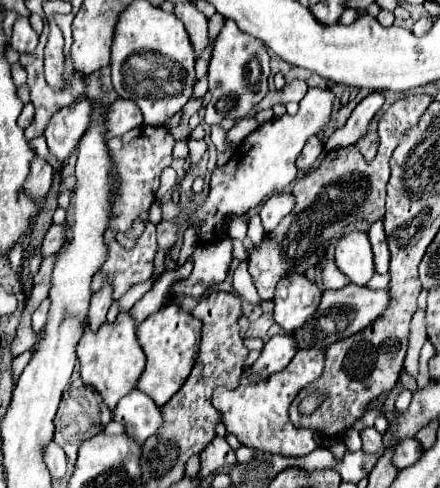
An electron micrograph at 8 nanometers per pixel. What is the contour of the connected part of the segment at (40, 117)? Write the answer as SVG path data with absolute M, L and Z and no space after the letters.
M45 21L45 29L41 33L41 39L39 39L39 45L37 49L31 53L31 55L21 55L21 63L25 65L27 73L29 73L29 79L27 79L27 85L31 89L31 101L35 105L35 119L33 123L25 129L25 137L27 139L35 139L35 137L41 137L49 119L61 109L61 107L67 107L71 105L79 95L85 95L85 77L83 75L73 75L73 67L67 59L67 67L65 67L65 87L63 89L53 89L45 83L45 75L43 75L43 47L47 43L47 33L49 33L49 27L47 27L47 21Z

